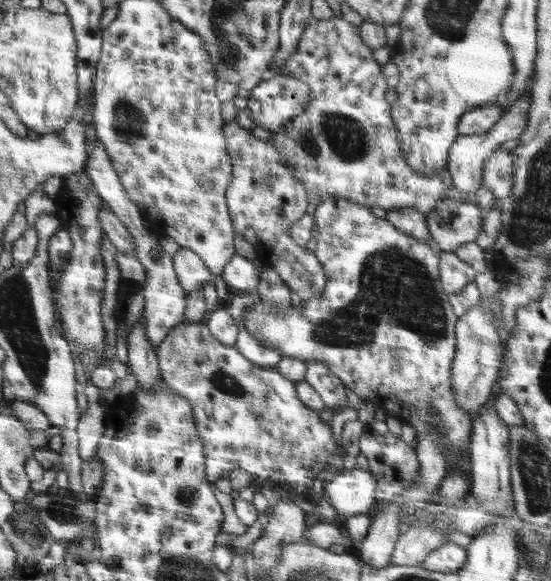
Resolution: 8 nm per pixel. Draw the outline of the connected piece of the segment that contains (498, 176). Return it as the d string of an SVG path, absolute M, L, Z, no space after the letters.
M499 148L489 158L483 167L482 185L499 199L509 196L513 188L512 162L514 154L510 150Z

